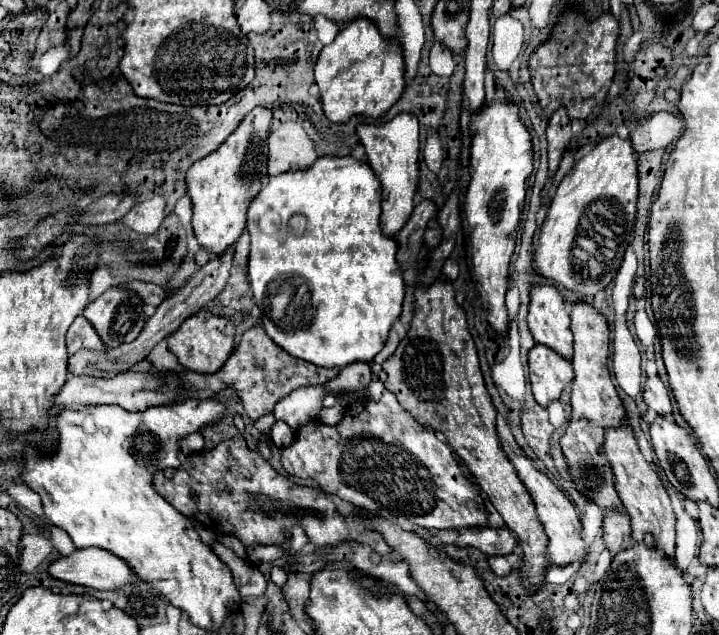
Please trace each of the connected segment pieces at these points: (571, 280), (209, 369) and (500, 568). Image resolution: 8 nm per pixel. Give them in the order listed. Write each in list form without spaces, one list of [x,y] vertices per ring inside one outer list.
[[[610,136],[594,146],[586,156],[582,156],[572,172],[560,182],[552,204],[548,206],[548,214],[540,226],[538,246],[534,244],[534,258],[532,270],[544,278],[550,278],[564,288],[582,294],[582,298],[592,300],[596,292],[604,290],[613,278],[620,262],[624,258],[624,250],[628,246],[632,228],[634,228],[634,214],[636,214],[636,198],[638,198],[638,164],[632,150],[632,142],[628,138]]]
[[[200,310],[198,314],[186,318],[184,324],[166,340],[170,352],[178,358],[178,362],[186,370],[200,374],[214,374],[224,366],[228,356],[234,352],[234,322],[222,316],[214,316],[208,310]]]
[[[508,554],[508,556],[488,556],[488,564],[492,568],[494,574],[504,576],[510,570],[514,570],[514,566],[520,562],[518,554]]]

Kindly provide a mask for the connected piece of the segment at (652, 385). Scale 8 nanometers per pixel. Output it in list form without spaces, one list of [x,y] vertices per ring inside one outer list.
[[[648,378],[646,386],[644,386],[644,400],[648,404],[650,410],[654,410],[660,416],[666,416],[672,412],[672,404],[670,404],[670,396],[666,386],[662,384],[660,378]]]

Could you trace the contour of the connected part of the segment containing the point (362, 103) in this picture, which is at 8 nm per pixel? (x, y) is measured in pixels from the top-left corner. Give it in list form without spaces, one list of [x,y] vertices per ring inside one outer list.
[[[368,18],[350,22],[338,32],[332,44],[322,48],[314,74],[320,88],[322,110],[334,124],[344,124],[358,114],[380,118],[404,92],[404,58],[400,46],[398,42],[384,38]]]

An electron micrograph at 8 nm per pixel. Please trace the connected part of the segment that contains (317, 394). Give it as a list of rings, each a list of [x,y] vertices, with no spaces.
[[[304,386],[302,390],[294,390],[276,404],[274,416],[288,426],[304,426],[318,416],[326,394],[332,392],[324,390],[324,386]]]

